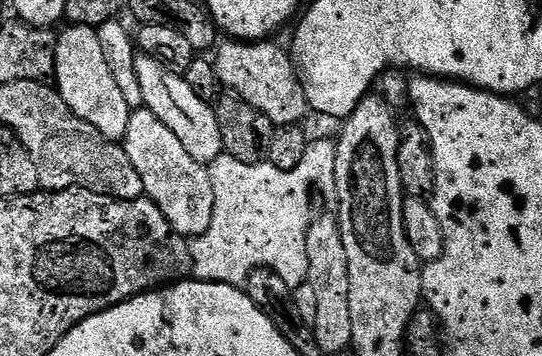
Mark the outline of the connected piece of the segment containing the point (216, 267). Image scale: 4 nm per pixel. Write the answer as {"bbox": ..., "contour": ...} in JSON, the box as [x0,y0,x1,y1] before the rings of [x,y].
{"bbox":[190,140,335,287],"contour":[[[311,140],[304,151],[304,159],[300,159],[294,169],[281,169],[265,160],[249,165],[225,155],[210,162],[208,168],[214,188],[214,210],[204,235],[190,241],[193,280],[241,286],[252,270],[271,269],[287,287],[301,286],[306,279],[306,235],[312,220],[310,188],[333,178],[335,148],[333,140]]]}

